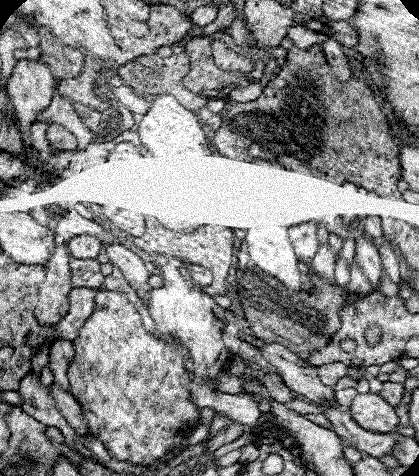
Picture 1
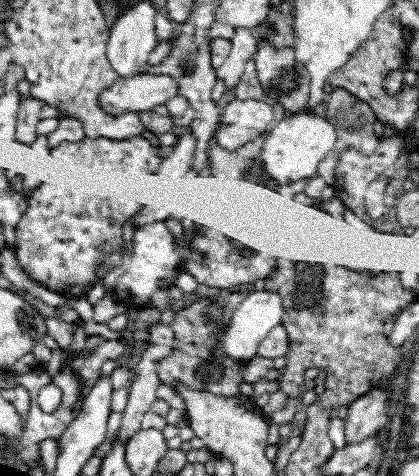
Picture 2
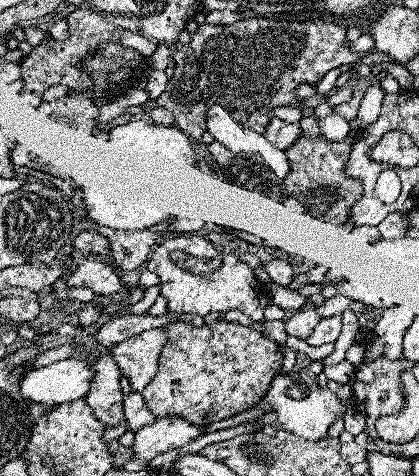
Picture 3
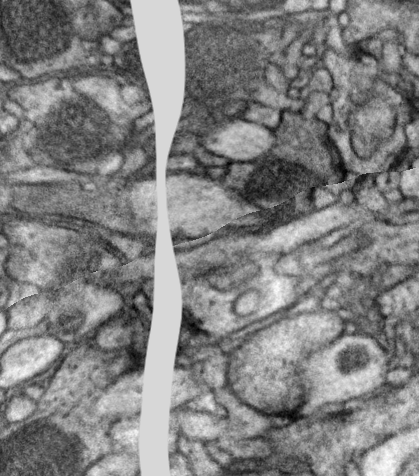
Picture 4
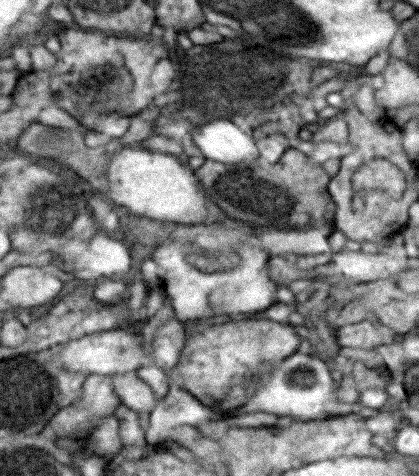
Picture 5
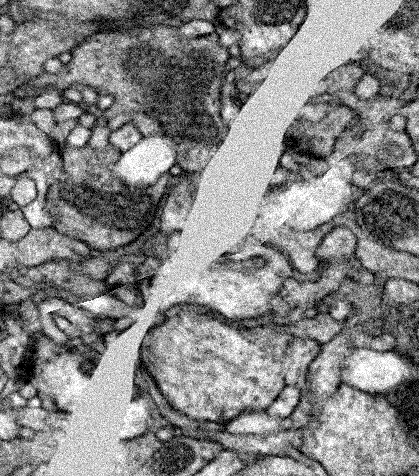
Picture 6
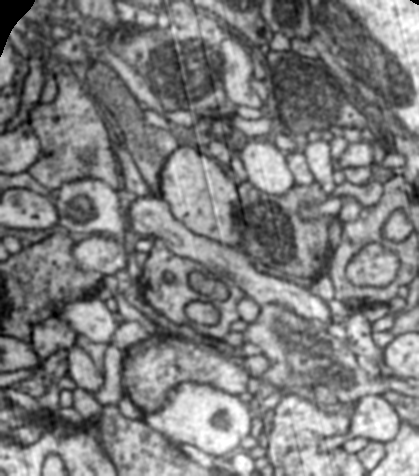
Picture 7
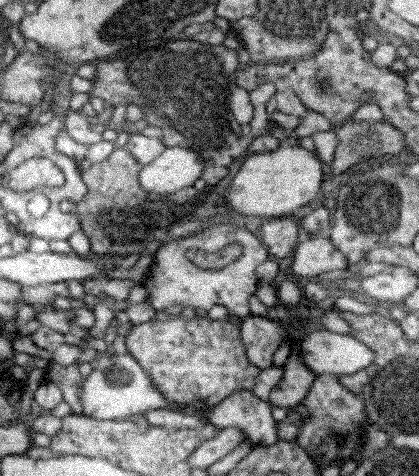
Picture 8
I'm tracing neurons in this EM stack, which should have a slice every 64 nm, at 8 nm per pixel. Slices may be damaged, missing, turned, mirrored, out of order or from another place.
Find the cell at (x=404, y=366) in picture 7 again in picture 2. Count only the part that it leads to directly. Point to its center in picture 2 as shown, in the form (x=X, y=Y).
(x=145, y=449)

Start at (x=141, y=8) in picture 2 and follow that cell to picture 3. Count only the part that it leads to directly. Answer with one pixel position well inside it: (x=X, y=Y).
(x=64, y=381)

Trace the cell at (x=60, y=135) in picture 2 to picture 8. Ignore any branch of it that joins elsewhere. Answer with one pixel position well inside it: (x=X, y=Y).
(x=265, y=383)

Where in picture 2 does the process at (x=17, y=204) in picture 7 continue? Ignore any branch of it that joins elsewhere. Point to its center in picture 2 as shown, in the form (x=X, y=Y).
(x=219, y=47)

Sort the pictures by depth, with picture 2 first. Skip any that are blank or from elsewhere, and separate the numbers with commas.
2, 1, 6, 3, 8, 5, 4, 7

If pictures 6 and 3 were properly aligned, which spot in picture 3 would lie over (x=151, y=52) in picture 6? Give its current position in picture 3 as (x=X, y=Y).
(x=267, y=41)

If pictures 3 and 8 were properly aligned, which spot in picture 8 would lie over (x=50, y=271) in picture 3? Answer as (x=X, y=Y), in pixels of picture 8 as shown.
(x=355, y=247)

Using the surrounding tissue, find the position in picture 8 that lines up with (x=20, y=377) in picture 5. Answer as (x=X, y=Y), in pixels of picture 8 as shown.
(x=402, y=376)

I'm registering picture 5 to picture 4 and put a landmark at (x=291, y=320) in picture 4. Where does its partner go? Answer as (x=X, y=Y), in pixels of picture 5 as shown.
(x=258, y=324)

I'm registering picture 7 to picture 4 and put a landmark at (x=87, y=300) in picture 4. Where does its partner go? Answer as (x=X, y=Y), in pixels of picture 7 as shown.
(x=104, y=207)

